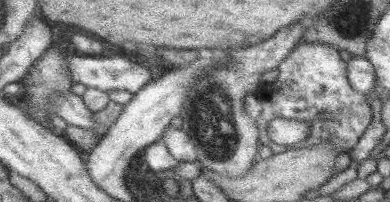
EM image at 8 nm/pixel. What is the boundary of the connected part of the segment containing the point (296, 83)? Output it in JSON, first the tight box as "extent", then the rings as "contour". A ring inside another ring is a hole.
{"extent":[256,42,373,153],"contour":[[[322,42],[299,43],[293,52],[278,66],[279,78],[275,83],[264,83],[257,98],[262,103],[262,112],[256,119],[260,128],[260,140],[274,153],[289,149],[302,149],[327,141],[337,152],[350,152],[359,142],[363,133],[373,120],[373,108],[369,98],[355,90],[350,80],[348,62],[341,58],[338,48]],[[323,111],[343,114],[337,120],[322,120]],[[275,118],[309,121],[312,123],[311,134],[295,145],[280,145],[269,135],[268,126]]]}

